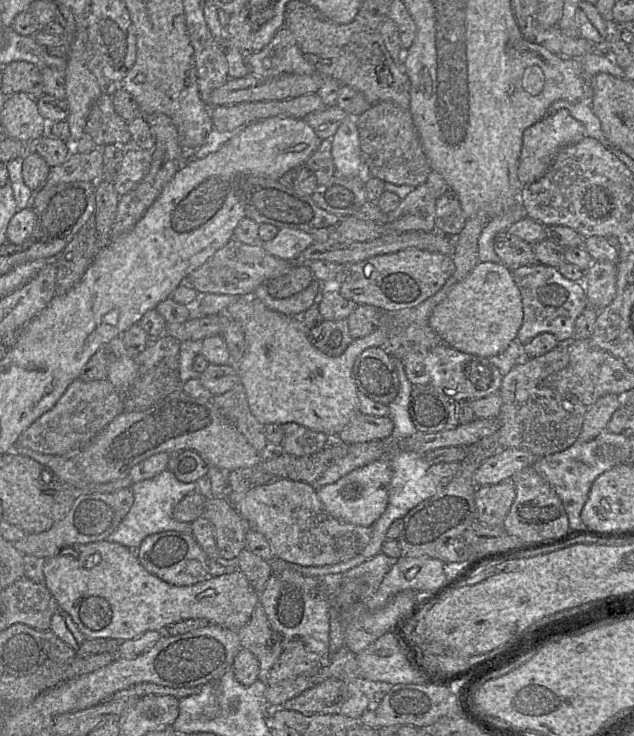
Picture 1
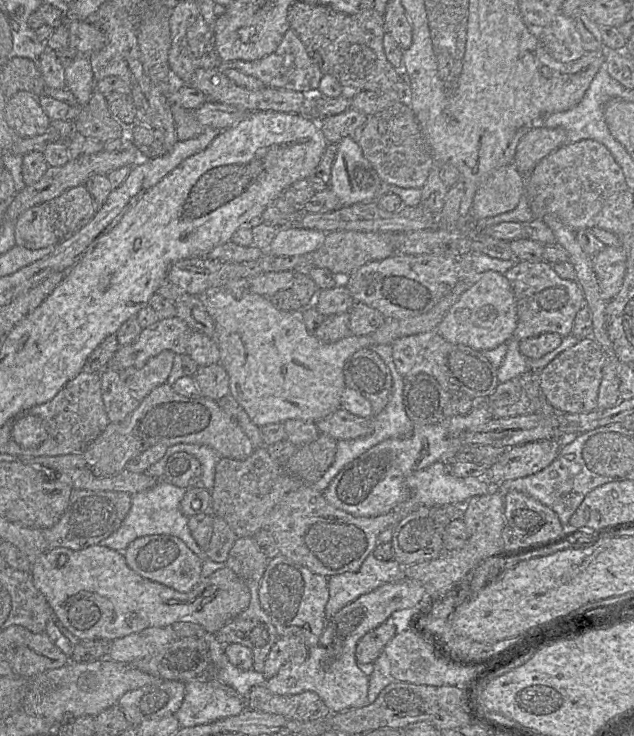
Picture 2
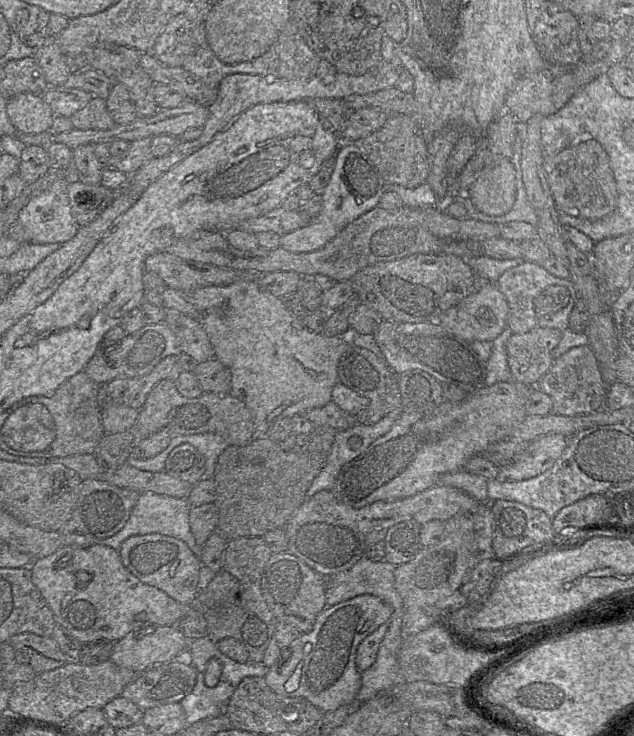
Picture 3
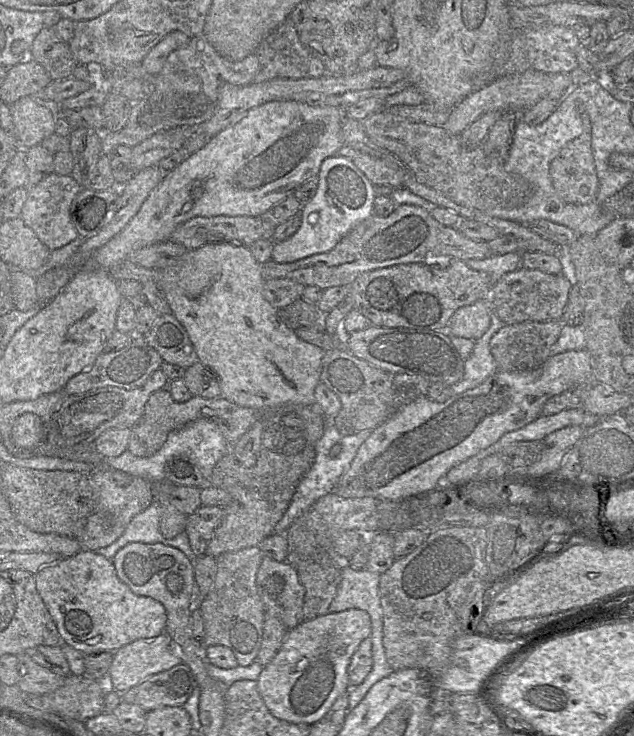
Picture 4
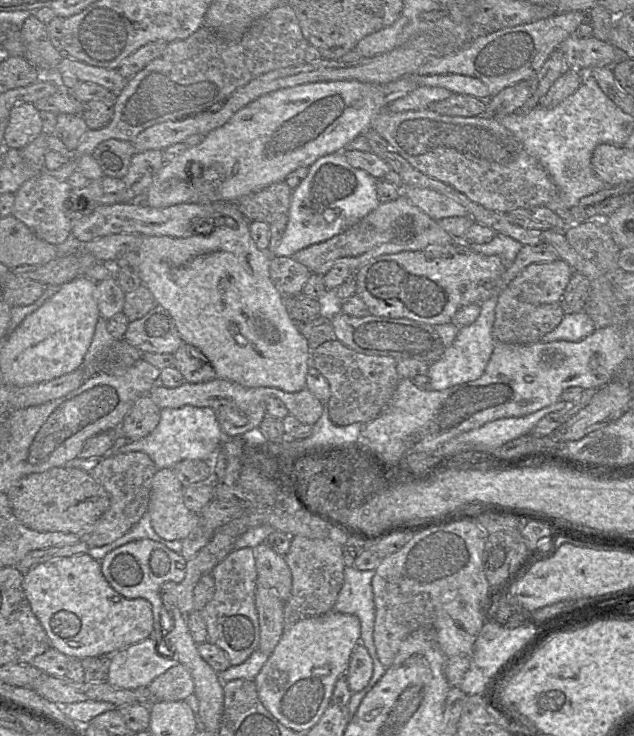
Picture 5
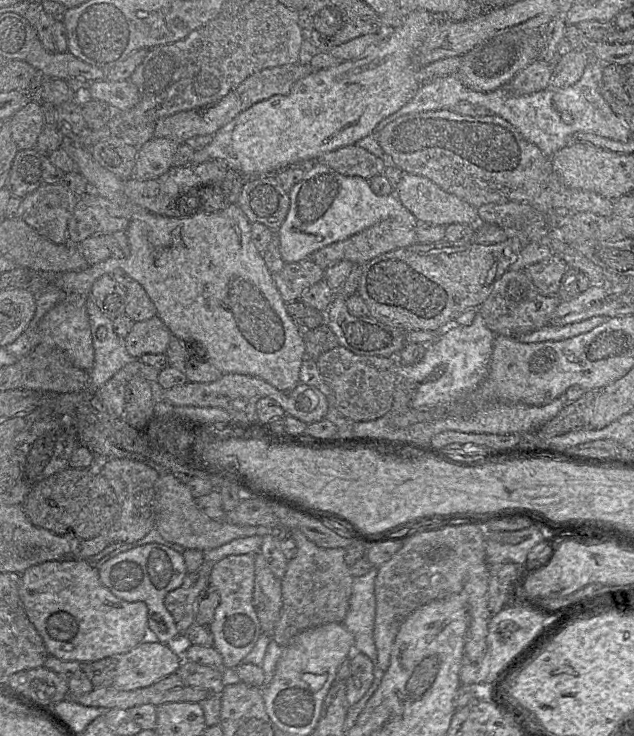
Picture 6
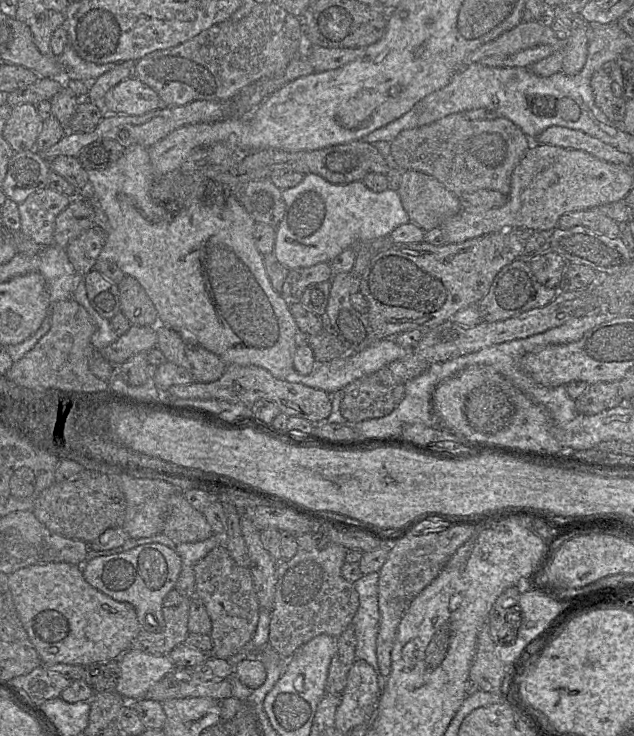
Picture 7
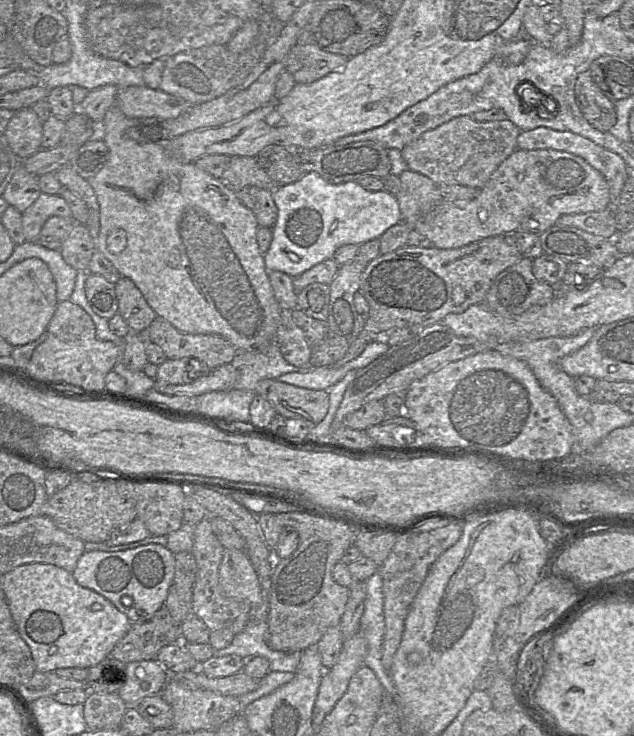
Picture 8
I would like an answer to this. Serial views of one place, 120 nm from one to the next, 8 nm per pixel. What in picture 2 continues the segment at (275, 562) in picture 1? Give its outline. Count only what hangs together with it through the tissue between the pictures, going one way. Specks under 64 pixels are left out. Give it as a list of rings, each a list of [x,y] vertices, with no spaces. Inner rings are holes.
[[[371,553],[359,570],[334,575],[328,579],[329,599],[326,604],[326,621],[358,597],[382,585],[402,579],[401,564],[394,559],[379,560]]]

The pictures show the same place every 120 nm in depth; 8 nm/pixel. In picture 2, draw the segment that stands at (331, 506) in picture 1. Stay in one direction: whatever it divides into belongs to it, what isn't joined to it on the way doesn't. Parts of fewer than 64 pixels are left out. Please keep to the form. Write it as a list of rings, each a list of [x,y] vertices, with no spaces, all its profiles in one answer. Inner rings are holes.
[[[474,400],[472,410],[466,415],[453,415],[446,421],[434,424],[415,426],[413,433],[406,438],[393,438],[380,442],[353,462],[343,468],[323,492],[327,502],[337,509],[357,517],[376,517],[392,511],[406,503],[411,497],[406,480],[414,472],[423,470],[436,462],[450,463],[456,453],[463,447],[459,434],[489,422],[493,418],[487,408],[487,401]]]

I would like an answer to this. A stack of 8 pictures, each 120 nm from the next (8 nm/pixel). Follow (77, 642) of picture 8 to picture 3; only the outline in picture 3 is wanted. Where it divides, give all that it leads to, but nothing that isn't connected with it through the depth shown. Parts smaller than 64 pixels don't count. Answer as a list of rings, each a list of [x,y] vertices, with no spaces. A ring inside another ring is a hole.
[[[102,544],[86,548],[62,546],[49,556],[35,559],[30,570],[32,582],[52,611],[56,625],[60,625],[82,645],[97,640],[117,642],[137,628],[174,626],[191,611],[205,612],[213,607],[234,603],[240,593],[239,581],[222,569],[215,574],[204,590],[198,592],[190,605],[181,604],[162,590],[140,581],[124,566],[118,550]]]

